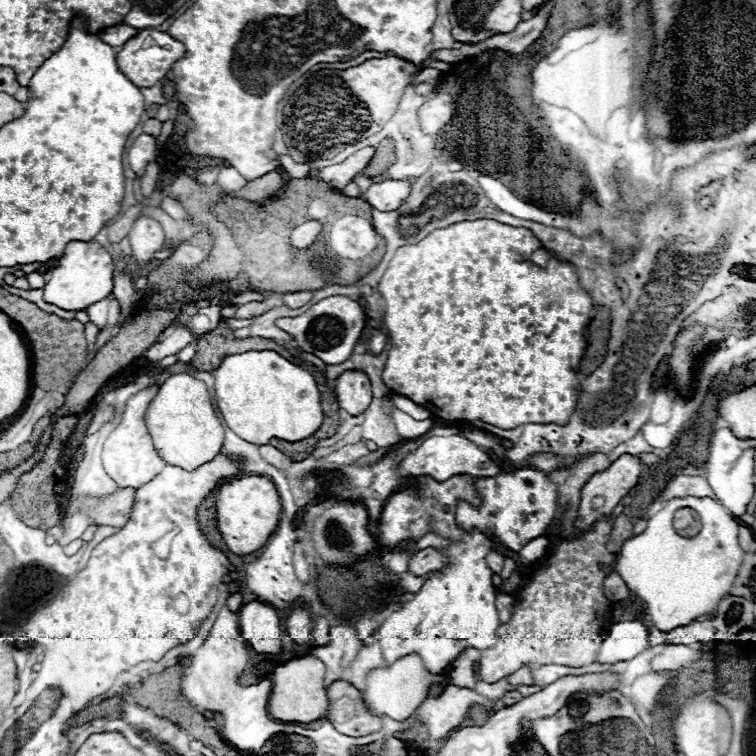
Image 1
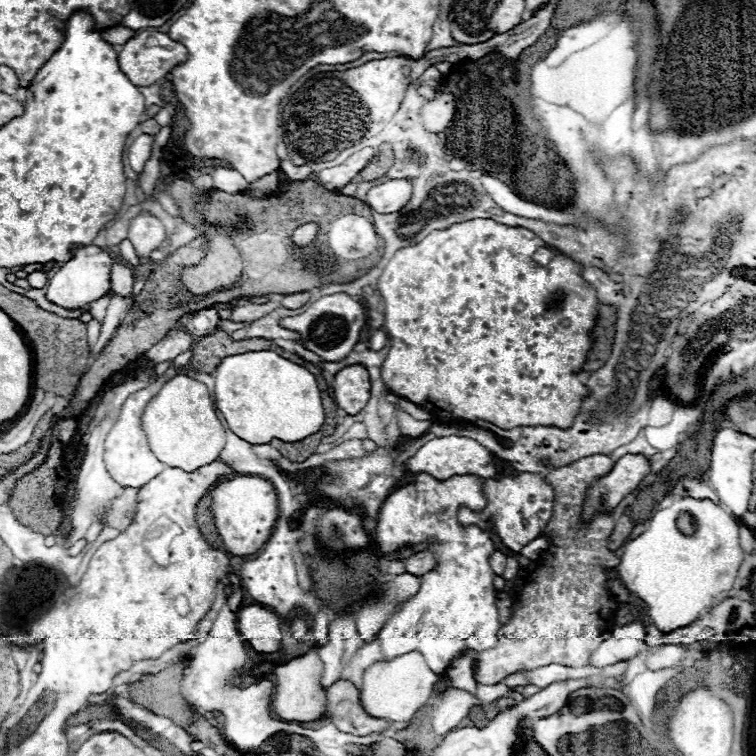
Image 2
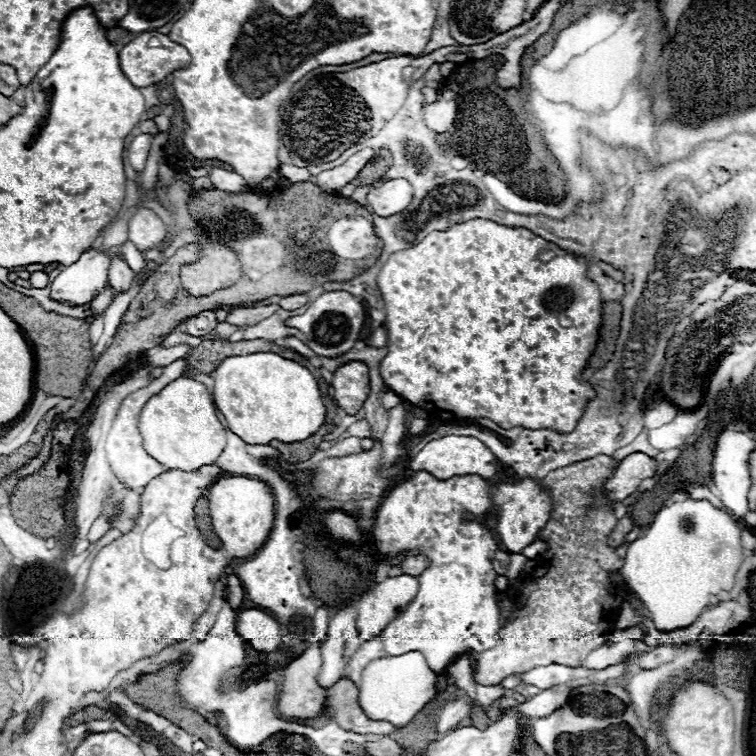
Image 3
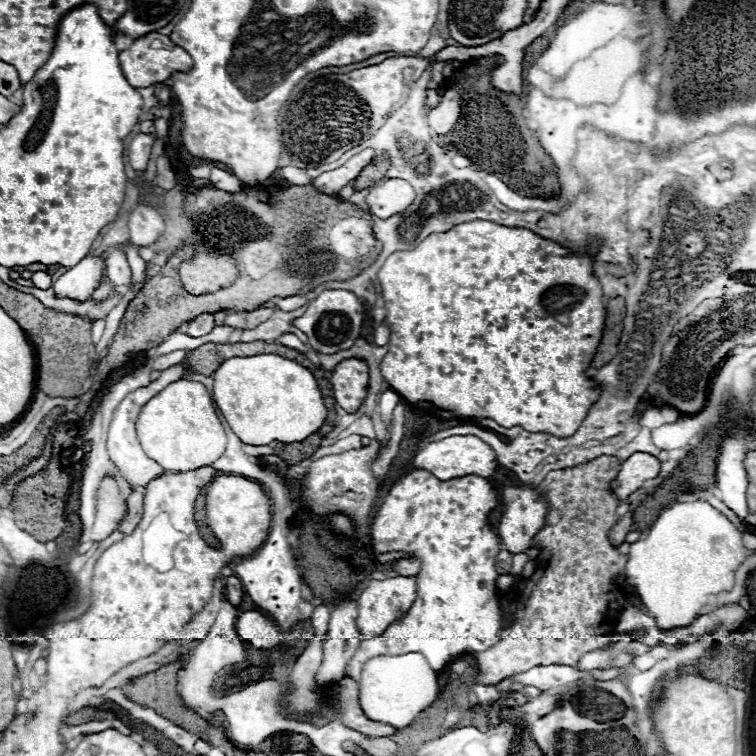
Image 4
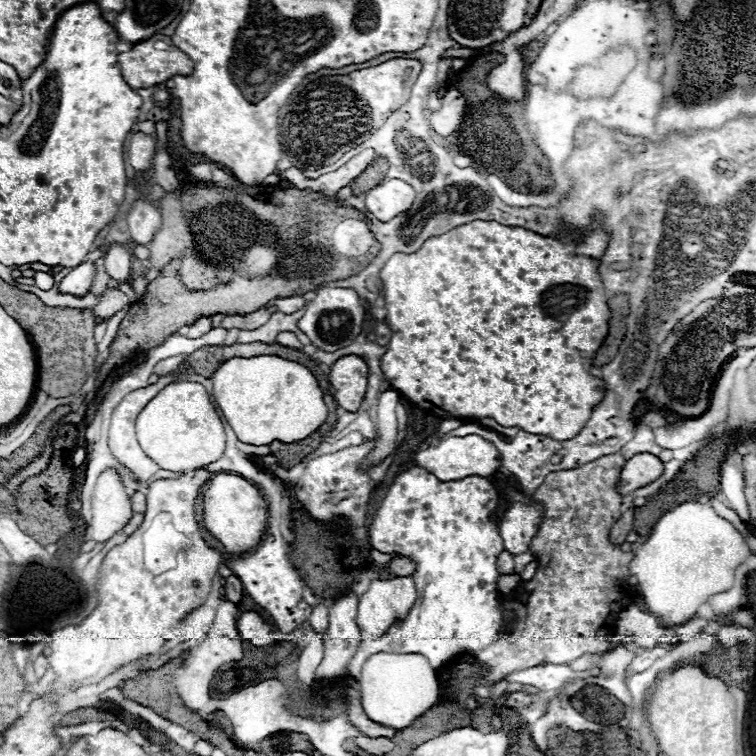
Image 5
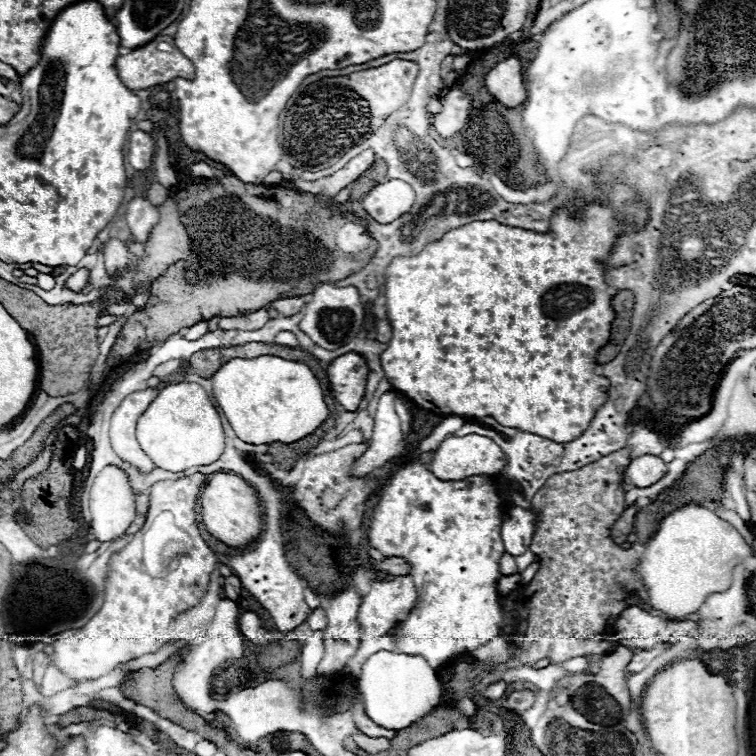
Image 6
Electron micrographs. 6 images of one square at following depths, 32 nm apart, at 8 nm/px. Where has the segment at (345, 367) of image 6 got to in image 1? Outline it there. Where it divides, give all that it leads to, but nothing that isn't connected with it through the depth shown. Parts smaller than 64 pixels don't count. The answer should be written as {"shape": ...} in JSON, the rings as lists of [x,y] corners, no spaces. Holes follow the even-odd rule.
{"shape":[[[344,372],[336,384],[336,398],[342,410],[346,410],[350,416],[362,414],[372,400],[370,380],[362,372]]]}

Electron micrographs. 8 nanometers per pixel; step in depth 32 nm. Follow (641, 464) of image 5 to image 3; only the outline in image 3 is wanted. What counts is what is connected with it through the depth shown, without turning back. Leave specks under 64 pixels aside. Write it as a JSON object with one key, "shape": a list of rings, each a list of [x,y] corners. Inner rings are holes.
{"shape":[[[630,454],[618,462],[616,472],[604,482],[604,492],[612,504],[622,502],[628,494],[632,494],[640,482],[648,476],[654,476],[654,460],[646,454]]]}

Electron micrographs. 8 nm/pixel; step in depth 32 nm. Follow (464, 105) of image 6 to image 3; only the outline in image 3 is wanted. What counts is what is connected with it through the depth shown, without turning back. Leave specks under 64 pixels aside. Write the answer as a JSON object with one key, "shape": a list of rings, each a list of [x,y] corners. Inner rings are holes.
{"shape":[[[446,90],[442,94],[438,94],[438,100],[432,104],[424,106],[424,122],[432,132],[446,132],[450,130],[450,126],[454,124],[458,112],[458,102],[456,102],[456,94]]]}

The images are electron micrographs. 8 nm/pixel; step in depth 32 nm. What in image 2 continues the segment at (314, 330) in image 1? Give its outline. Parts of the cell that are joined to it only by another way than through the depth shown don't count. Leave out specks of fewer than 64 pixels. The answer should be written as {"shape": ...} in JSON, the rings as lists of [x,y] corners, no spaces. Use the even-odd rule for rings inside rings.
{"shape":[[[330,294],[330,296],[322,296],[320,300],[316,300],[304,314],[292,316],[292,318],[282,318],[280,326],[286,330],[298,332],[302,336],[302,340],[300,340],[302,346],[306,350],[318,354],[322,360],[340,362],[356,346],[356,342],[360,338],[360,330],[364,328],[364,322],[366,322],[364,306],[358,300],[354,300],[348,294]]]}

